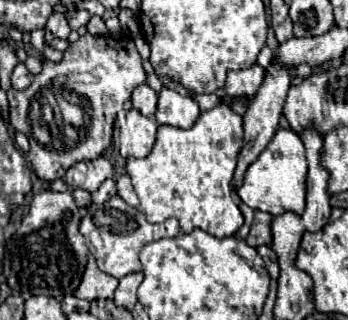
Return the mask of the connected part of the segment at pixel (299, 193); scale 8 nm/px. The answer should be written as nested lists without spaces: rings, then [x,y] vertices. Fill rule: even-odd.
[[[278,129],[268,147],[248,167],[244,183],[236,193],[250,209],[260,209],[270,215],[282,215],[284,211],[302,213],[306,197],[306,173],[308,163],[302,139],[292,129]]]

